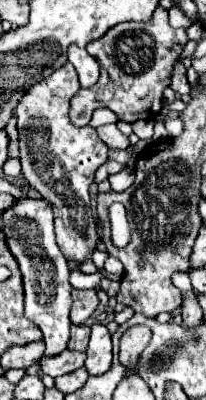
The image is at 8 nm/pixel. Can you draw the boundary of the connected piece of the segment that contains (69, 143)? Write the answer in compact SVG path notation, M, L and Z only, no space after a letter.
M65 63L61 69L53 71L51 77L43 79L41 83L33 85L29 93L25 93L25 99L17 105L17 129L19 129L19 151L21 151L21 165L23 165L23 177L25 181L41 193L51 205L55 207L55 233L57 243L63 255L69 261L69 269L81 269L85 259L91 259L97 249L97 229L95 229L95 217L89 205L89 185L95 179L95 171L107 161L107 145L99 139L97 131L93 127L75 127L69 119L69 103L71 97L81 89L77 73L73 65Z

